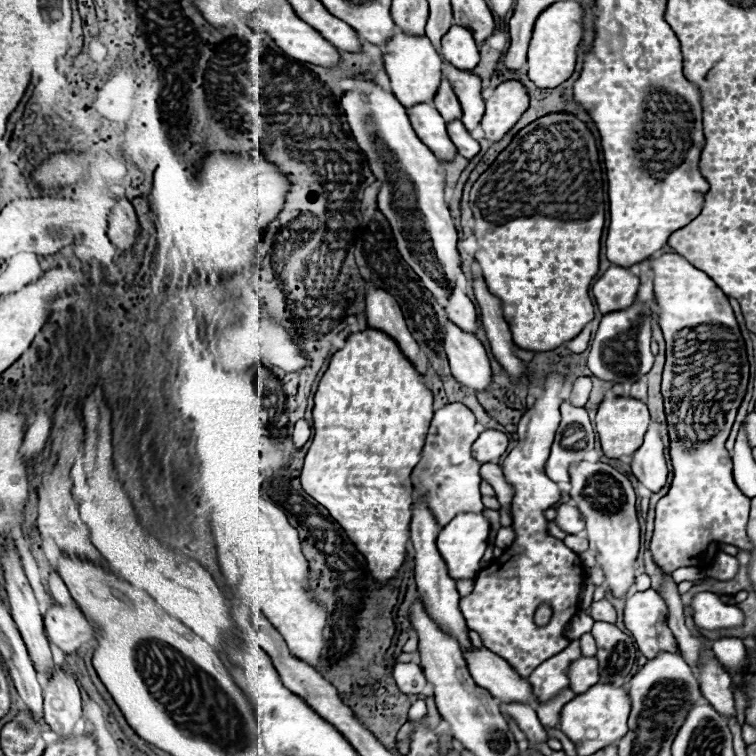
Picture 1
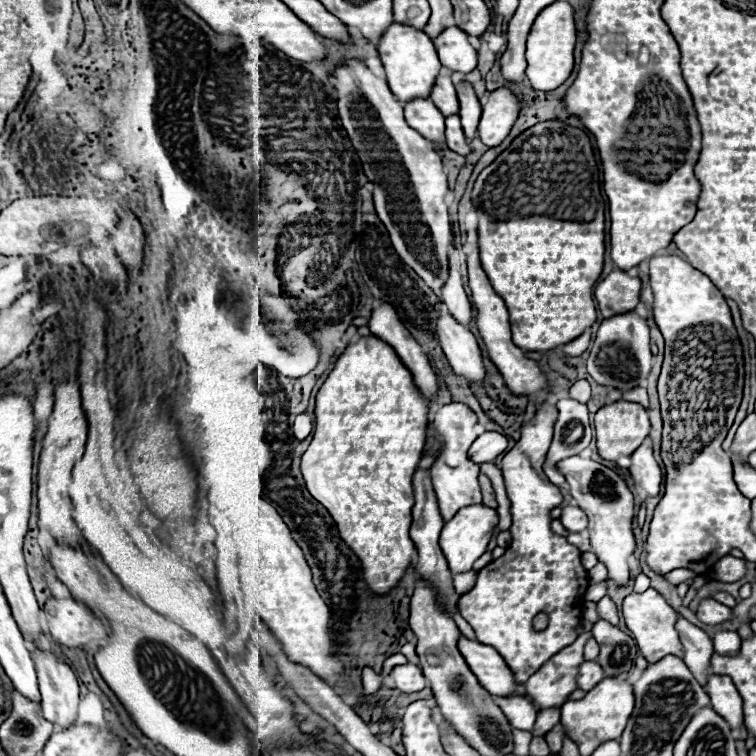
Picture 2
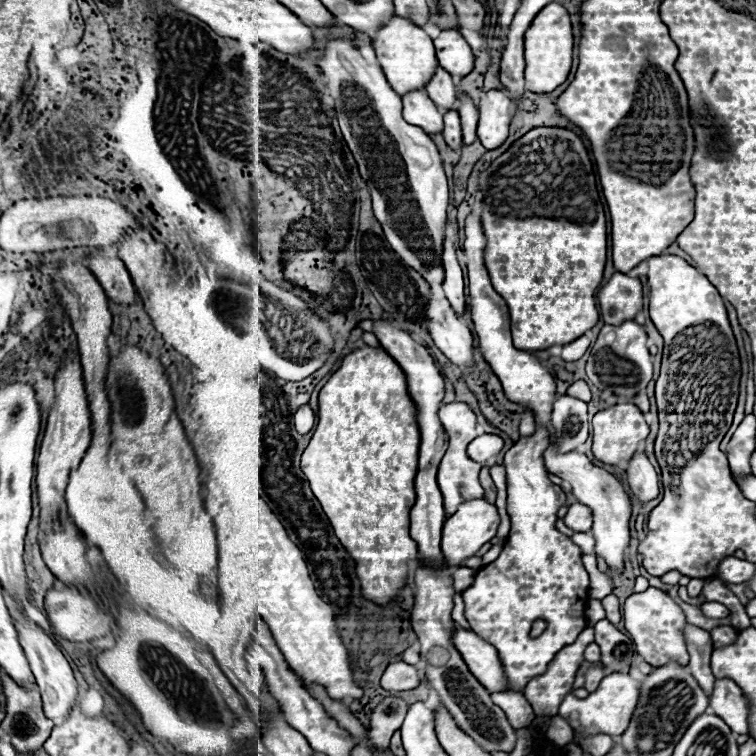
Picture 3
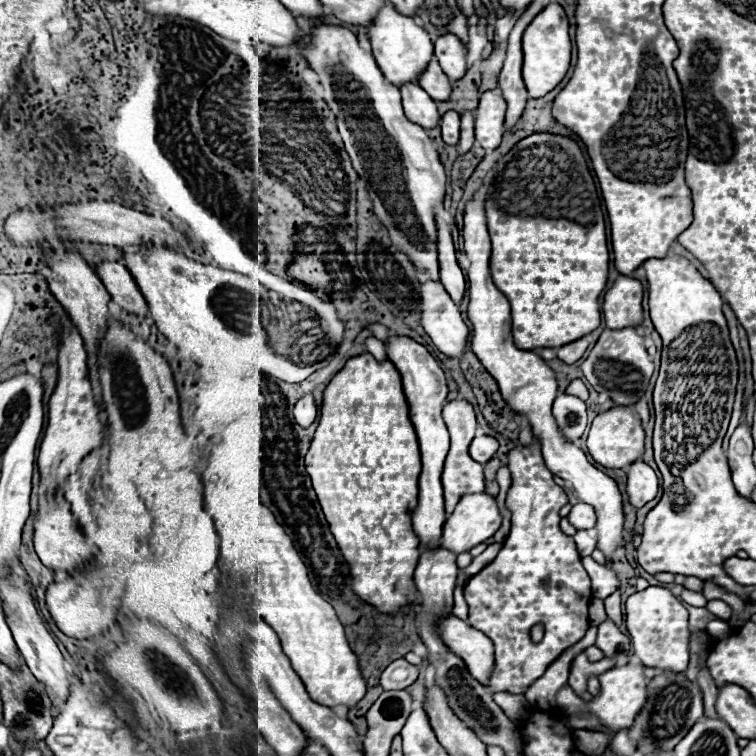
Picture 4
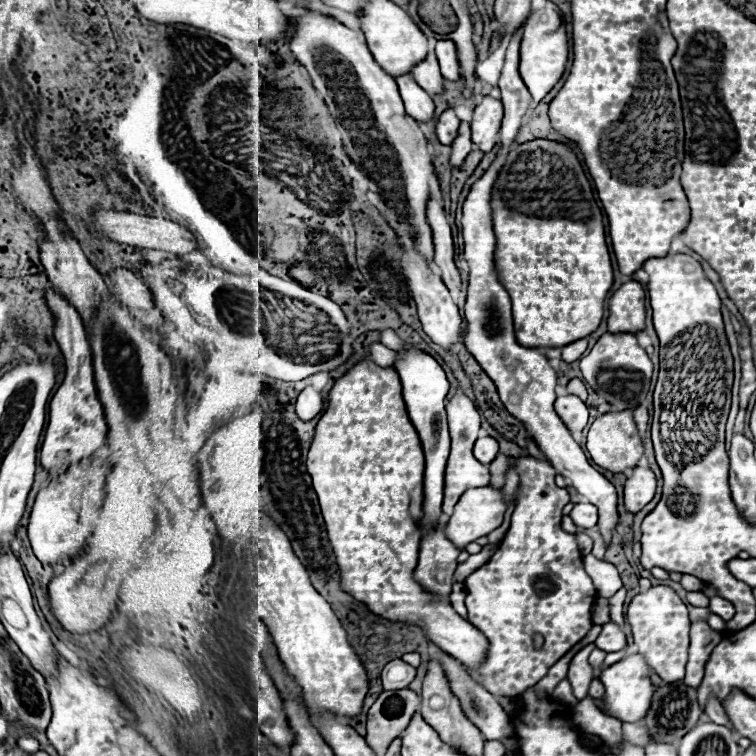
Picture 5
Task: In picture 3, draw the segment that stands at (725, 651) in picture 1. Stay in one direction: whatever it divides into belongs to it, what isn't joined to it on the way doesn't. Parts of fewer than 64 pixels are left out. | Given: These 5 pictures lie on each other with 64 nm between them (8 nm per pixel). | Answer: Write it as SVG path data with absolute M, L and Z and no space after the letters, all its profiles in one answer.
M716 626L716 628L710 630L710 636L712 636L716 648L722 648L722 646L732 644L732 642L736 640L736 634L738 634L738 632L736 632L736 628L732 628L732 626Z

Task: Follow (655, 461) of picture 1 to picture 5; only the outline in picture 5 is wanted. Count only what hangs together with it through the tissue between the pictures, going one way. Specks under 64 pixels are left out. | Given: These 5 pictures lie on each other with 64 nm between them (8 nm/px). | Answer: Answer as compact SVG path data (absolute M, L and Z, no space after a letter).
M636 466L624 486L624 506L628 512L640 512L656 492L656 476L652 470Z

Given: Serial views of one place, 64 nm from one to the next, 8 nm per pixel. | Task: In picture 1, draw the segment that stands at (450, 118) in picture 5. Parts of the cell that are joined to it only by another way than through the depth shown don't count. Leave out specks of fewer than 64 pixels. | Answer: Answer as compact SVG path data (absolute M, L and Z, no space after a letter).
M460 120L448 122L446 128L448 128L448 136L450 136L450 140L452 140L452 144L456 146L456 150L458 150L460 156L472 158L472 156L476 156L476 154L480 152L478 142L466 132L466 128L464 128L464 124L462 124Z

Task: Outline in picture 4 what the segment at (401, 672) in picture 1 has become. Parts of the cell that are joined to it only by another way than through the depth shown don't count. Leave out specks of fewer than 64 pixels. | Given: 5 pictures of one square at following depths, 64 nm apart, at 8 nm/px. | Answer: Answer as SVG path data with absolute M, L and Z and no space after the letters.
M404 658L394 660L386 666L380 676L380 684L384 690L404 690L418 678L418 668L408 664Z

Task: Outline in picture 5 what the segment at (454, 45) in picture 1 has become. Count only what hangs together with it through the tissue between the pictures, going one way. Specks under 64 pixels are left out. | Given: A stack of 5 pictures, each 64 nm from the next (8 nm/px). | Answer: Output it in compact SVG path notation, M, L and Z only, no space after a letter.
M438 40L436 42L436 56L438 56L444 80L452 80L452 82L458 80L460 78L460 64L458 64L454 42Z

